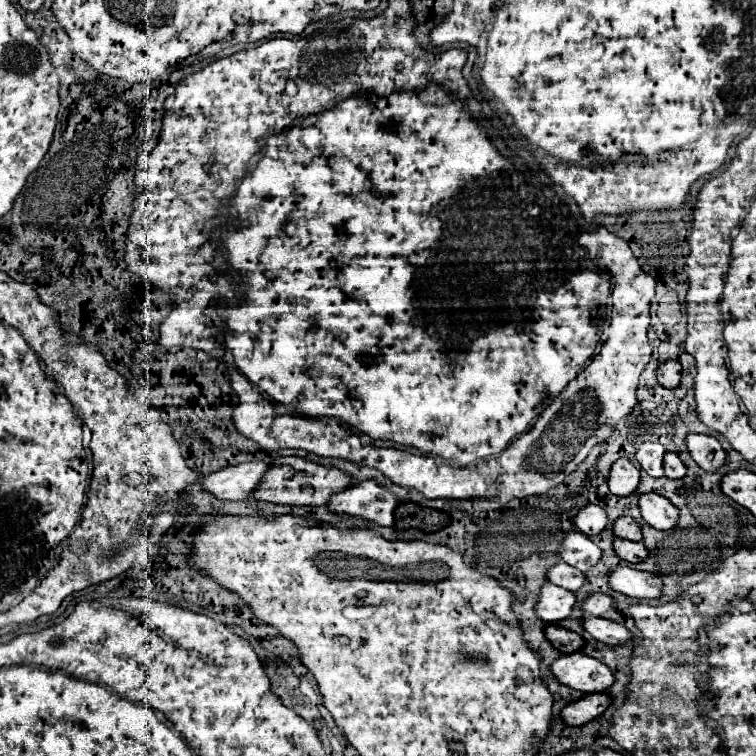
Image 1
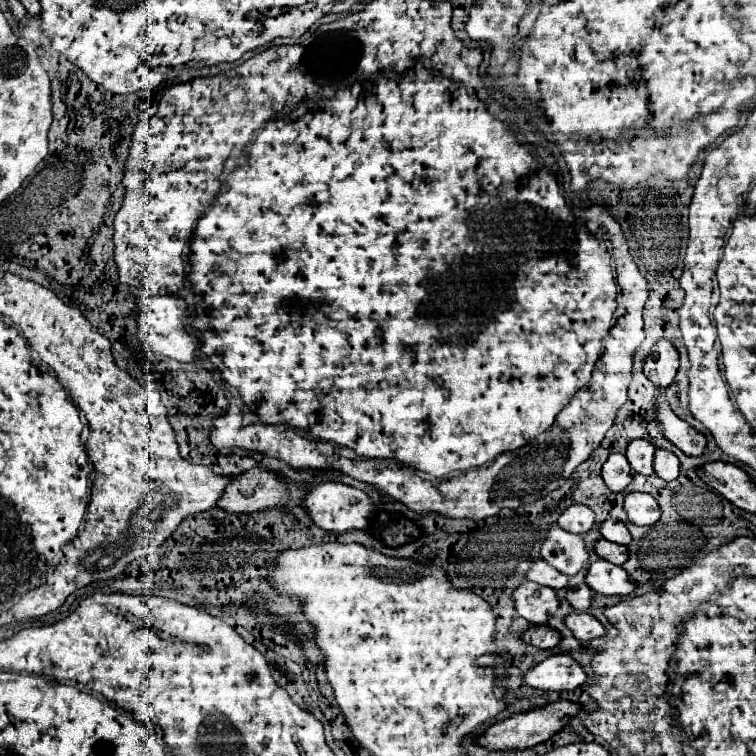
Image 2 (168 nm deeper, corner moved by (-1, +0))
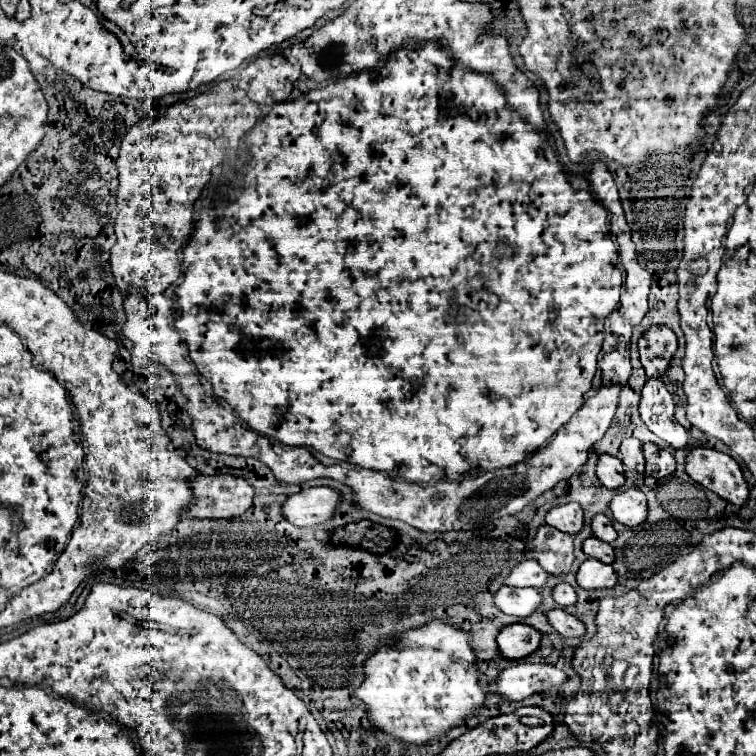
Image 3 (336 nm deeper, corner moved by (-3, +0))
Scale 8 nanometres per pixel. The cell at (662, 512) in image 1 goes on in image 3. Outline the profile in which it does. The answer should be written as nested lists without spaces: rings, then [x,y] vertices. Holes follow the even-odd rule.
[[[629,488],[625,492],[619,492],[611,504],[609,504],[609,510],[613,514],[613,518],[629,528],[633,526],[639,526],[647,520],[647,498],[641,490],[637,488]]]

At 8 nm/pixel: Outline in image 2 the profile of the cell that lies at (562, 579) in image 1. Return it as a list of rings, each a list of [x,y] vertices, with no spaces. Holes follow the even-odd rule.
[[[537,560],[537,562],[529,568],[529,572],[525,574],[525,578],[531,580],[531,582],[537,582],[537,584],[541,584],[541,586],[549,586],[549,588],[553,588],[553,590],[565,588],[565,586],[567,586],[567,580],[569,580],[565,574],[553,570],[545,560]]]

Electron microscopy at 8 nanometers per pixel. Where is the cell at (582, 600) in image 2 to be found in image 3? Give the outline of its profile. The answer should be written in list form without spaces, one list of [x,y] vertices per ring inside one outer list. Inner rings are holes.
[[[561,582],[561,584],[555,586],[553,598],[555,598],[555,602],[557,602],[559,606],[573,606],[573,604],[577,602],[577,594],[575,594],[573,586],[567,584],[567,582]]]

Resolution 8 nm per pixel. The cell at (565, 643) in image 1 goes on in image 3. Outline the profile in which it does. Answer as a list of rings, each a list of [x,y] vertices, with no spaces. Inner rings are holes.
[[[511,624],[509,628],[503,628],[499,632],[499,648],[503,648],[503,656],[509,660],[525,658],[539,650],[541,646],[541,634],[527,626],[527,624]]]

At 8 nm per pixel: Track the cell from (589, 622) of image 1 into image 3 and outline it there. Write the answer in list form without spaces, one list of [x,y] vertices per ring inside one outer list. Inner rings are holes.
[[[561,608],[549,610],[549,612],[547,612],[547,618],[549,618],[549,624],[551,624],[561,636],[565,636],[565,638],[583,638],[585,632],[587,632],[585,624],[583,624],[577,616],[573,616],[573,614],[569,614],[569,612],[561,610]]]

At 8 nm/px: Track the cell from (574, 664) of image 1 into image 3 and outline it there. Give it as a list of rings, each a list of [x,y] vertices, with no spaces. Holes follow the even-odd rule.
[[[521,662],[503,670],[497,678],[497,692],[507,700],[523,700],[553,686],[561,686],[569,676],[555,664]]]

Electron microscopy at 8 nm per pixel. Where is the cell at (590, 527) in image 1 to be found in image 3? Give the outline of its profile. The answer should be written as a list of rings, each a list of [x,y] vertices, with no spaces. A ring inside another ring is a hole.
[[[577,502],[571,504],[563,504],[557,508],[551,508],[547,512],[547,524],[567,532],[567,534],[577,534],[583,528],[583,508]]]

